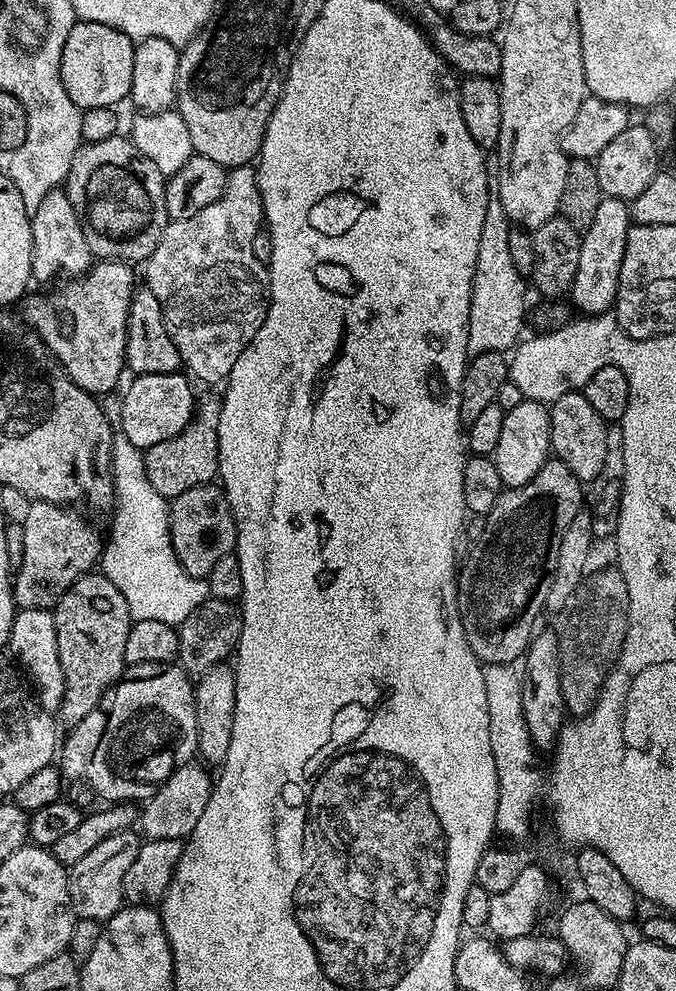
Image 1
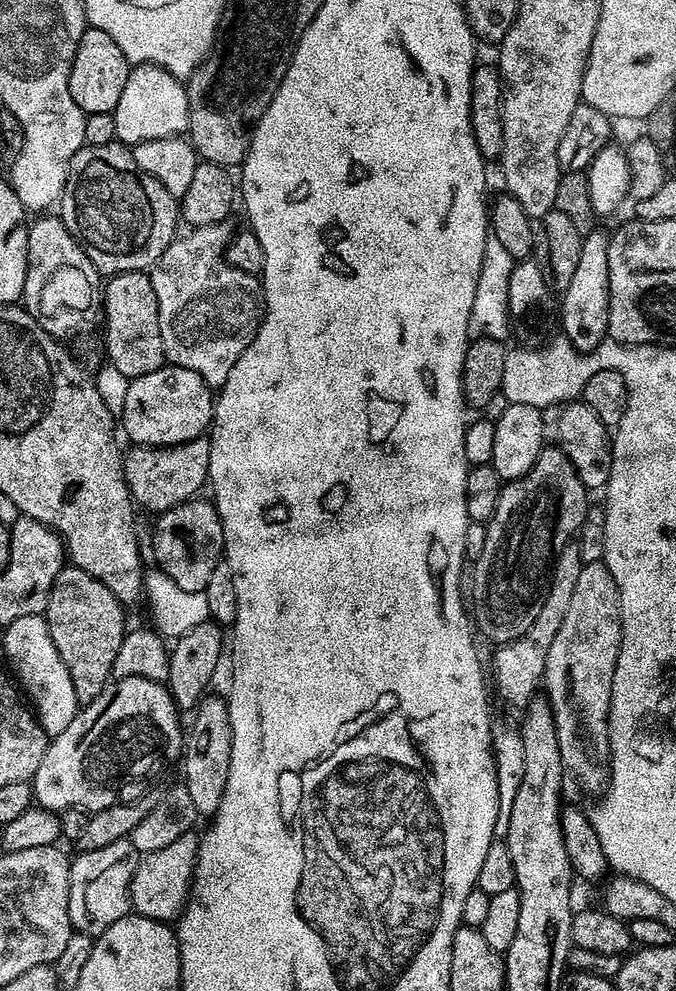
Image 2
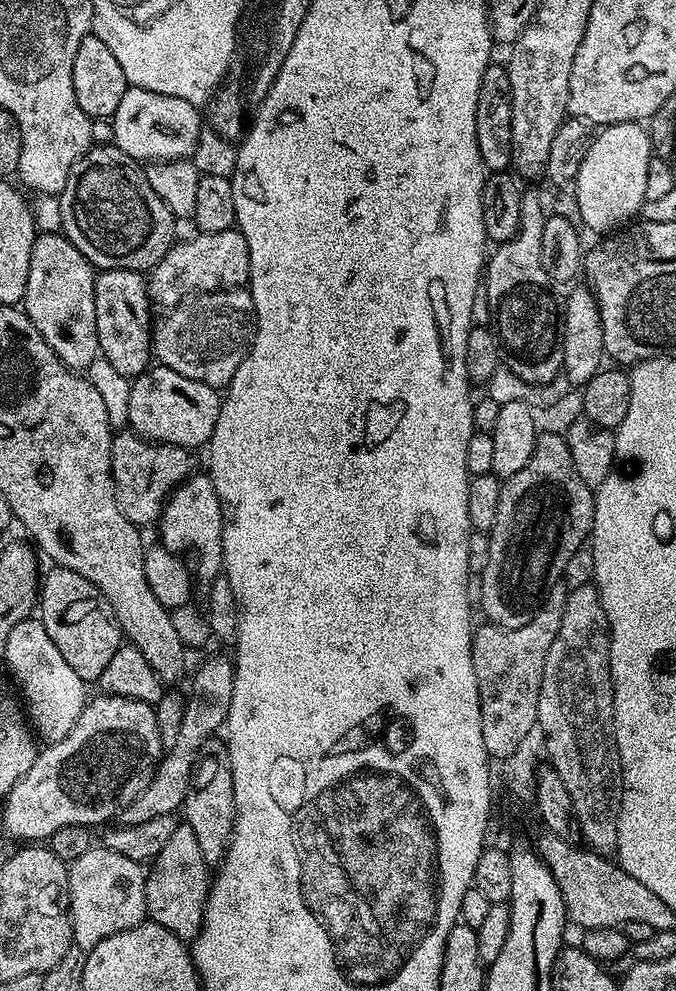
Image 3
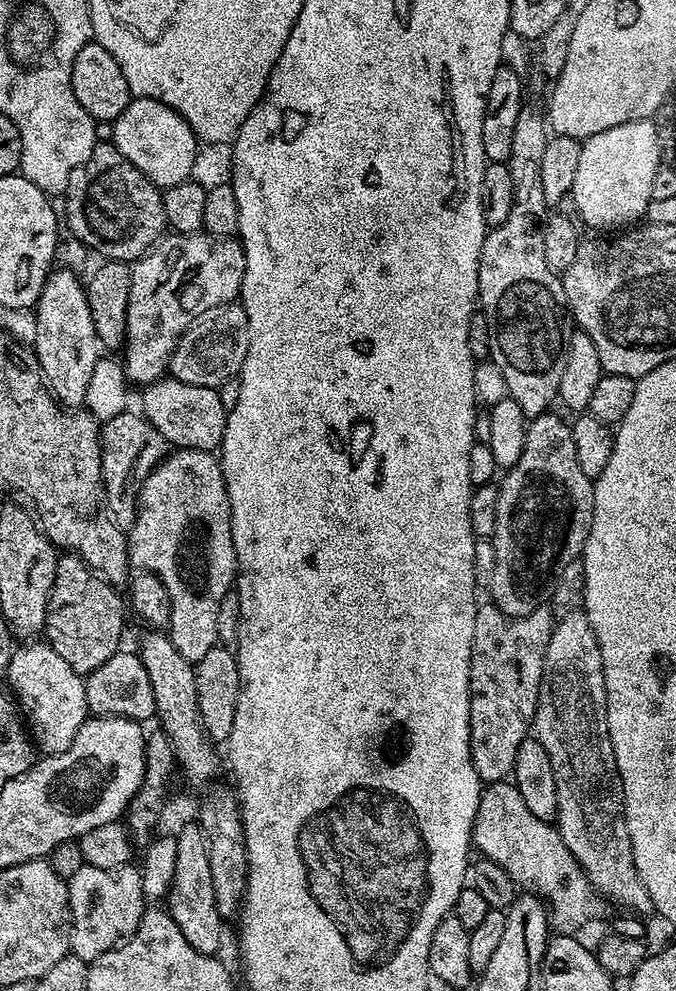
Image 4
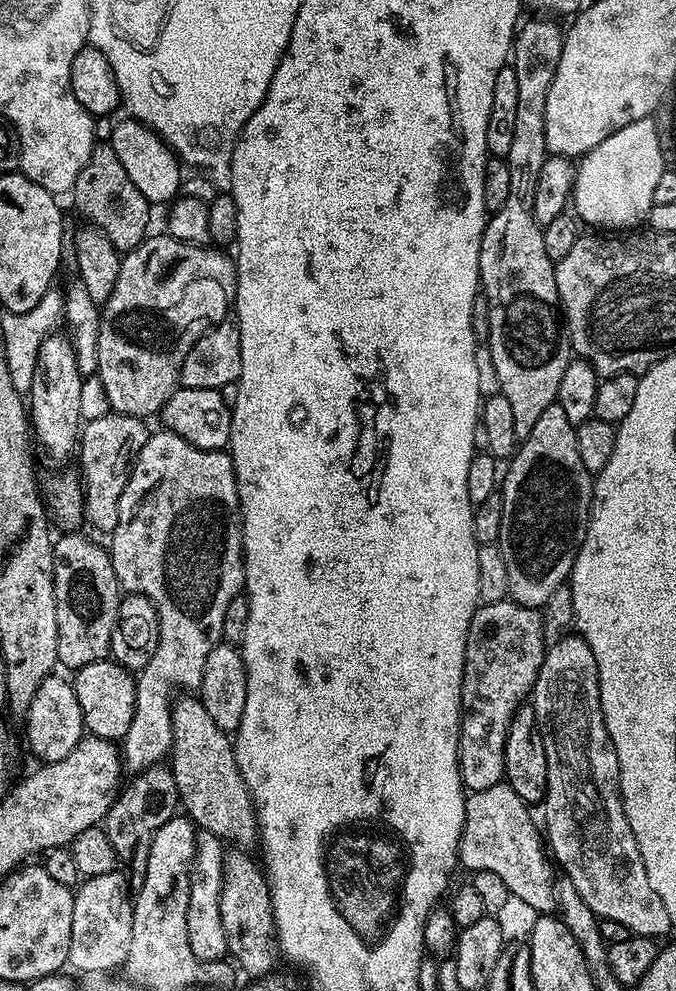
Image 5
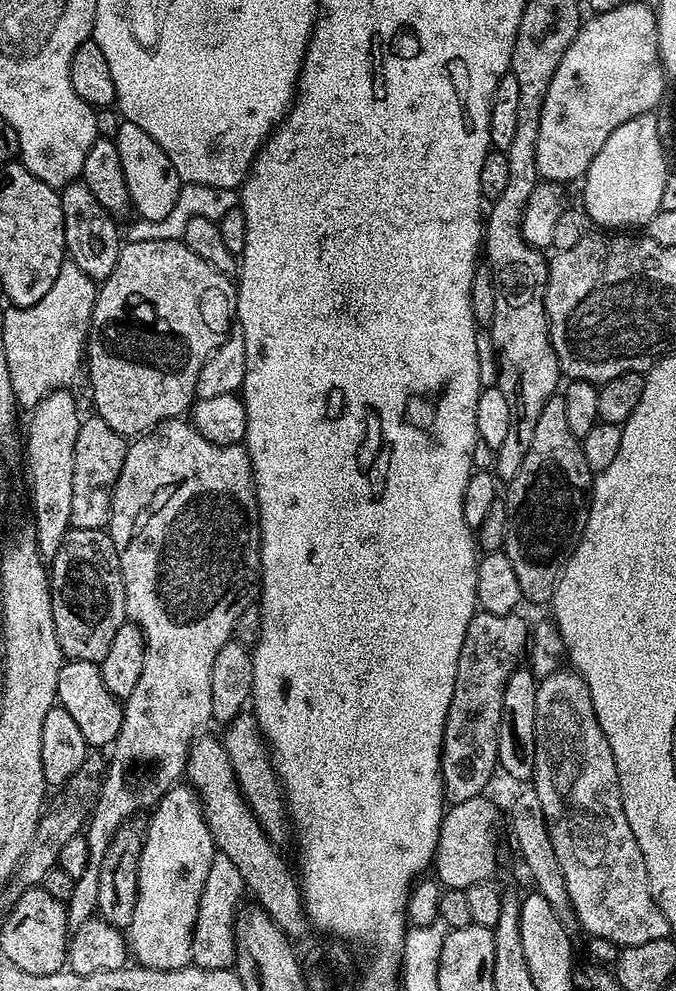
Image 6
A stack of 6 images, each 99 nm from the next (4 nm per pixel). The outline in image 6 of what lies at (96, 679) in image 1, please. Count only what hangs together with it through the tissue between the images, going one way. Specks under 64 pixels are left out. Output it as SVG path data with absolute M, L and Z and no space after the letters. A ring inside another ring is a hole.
M71 527L58 546L58 554L50 562L50 587L54 630L58 634L58 646L69 660L99 664L110 651L110 642L118 634L118 626L126 623L126 594L122 582L122 570L114 550L112 537L105 529L82 530Z

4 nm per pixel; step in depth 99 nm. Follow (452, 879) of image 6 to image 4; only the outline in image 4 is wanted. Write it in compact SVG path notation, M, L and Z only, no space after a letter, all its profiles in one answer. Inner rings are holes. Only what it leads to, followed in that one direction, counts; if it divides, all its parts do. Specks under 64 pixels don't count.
M511 782L490 784L481 791L472 827L472 843L475 851L480 851L477 853L483 859L498 862L498 866L502 866L502 870L506 870L506 874L510 874L510 878L515 884L521 889L531 890L544 901L548 909L551 927L559 935L576 936L579 928L586 927L591 920L602 919L607 914L608 908L610 909L609 901L596 891L596 887L590 882L590 878L582 870L582 866L574 858L574 854L570 854L570 850L562 842L560 829L547 820L534 818L534 814L530 814L530 810L527 808L526 802L522 802L522 794L518 794L516 785Z

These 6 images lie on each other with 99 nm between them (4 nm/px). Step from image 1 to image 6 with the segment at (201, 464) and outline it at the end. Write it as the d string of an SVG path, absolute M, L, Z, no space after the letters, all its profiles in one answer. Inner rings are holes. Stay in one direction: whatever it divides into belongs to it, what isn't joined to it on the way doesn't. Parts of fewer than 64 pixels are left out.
M92 414L90 418L81 419L78 430L78 442L74 442L74 494L70 505L70 522L72 527L82 530L107 529L108 519L112 513L112 487L116 484L118 474L122 470L122 462L126 462L129 441L119 436L101 416Z

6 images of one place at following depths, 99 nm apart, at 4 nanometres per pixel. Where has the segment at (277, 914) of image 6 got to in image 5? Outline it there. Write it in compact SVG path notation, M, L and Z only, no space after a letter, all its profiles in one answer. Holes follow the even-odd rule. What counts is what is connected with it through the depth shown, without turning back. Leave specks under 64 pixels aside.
M192 694L181 695L172 706L170 767L178 786L179 807L199 831L214 834L233 848L257 847L260 826L256 822L256 807L238 770L233 737L218 730L214 718L206 714L206 706Z

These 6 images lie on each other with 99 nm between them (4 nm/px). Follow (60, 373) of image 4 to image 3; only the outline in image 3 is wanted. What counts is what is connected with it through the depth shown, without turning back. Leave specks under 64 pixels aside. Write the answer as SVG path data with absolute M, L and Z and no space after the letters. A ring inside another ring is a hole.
M41 231L37 235L30 254L30 274L26 278L22 310L30 322L34 322L38 334L46 338L46 346L58 354L65 366L87 370L98 359L100 350L94 318L97 273L68 237L56 232Z

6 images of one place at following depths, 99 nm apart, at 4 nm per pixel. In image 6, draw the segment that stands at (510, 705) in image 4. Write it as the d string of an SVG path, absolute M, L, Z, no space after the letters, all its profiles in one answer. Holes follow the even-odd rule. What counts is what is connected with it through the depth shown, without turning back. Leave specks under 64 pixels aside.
M483 610L477 611L472 617L470 626L466 630L466 638L462 642L462 654L458 654L458 674L454 674L454 698L450 702L450 710L446 714L446 726L444 727L444 745L440 747L440 776L444 779L444 799L449 805L458 802L467 802L470 798L481 795L485 791L484 787L492 780L492 775L498 772L498 730L502 722L502 694L506 690L506 682L510 674L514 674L516 668L521 667L528 650L528 641L530 639L530 628L520 614L503 616L502 614L490 614Z

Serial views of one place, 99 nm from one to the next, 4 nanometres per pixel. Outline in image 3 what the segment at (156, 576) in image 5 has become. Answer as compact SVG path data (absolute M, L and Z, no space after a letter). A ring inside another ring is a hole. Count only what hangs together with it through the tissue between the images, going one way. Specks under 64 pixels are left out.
M207 474L196 475L189 475L188 479L182 481L168 497L164 513L160 515L158 521L161 540L159 543L169 553L189 552L193 562L196 563L195 579L211 582L221 575L224 562L222 554L224 515L211 476Z

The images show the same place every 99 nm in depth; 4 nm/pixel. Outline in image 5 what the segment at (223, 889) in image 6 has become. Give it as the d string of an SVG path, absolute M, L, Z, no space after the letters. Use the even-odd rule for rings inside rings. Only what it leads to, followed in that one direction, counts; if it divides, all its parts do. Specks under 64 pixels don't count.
M197 831L196 856L190 865L190 896L186 906L186 934L190 934L190 950L199 960L222 960L228 956L226 930L222 930L222 862L226 848L218 837Z

